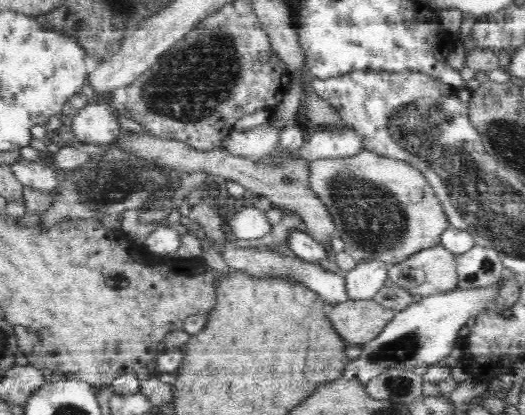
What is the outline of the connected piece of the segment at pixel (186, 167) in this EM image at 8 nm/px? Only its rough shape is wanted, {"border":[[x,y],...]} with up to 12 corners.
{"border":[[152,134],[114,143],[165,171],[217,175],[300,216],[307,233],[328,242],[336,227],[310,188],[308,162],[273,168],[203,151]]}

